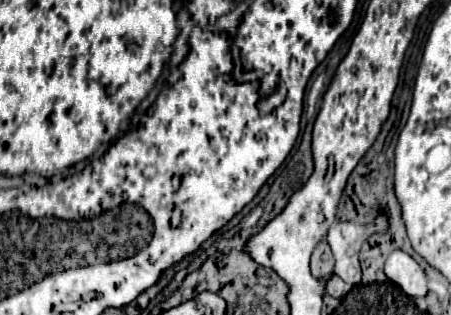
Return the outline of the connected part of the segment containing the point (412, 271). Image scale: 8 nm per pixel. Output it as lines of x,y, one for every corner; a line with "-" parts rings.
393,250
385,260
383,268
385,276
401,286
401,290
409,296
423,296
427,294
427,278
423,268
405,252

